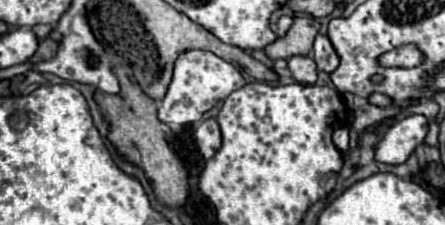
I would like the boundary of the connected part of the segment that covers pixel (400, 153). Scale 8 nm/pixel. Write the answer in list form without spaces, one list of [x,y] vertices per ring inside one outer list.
[[[411,114],[389,128],[375,146],[375,158],[385,164],[403,164],[413,150],[425,142],[429,120],[423,114]]]

